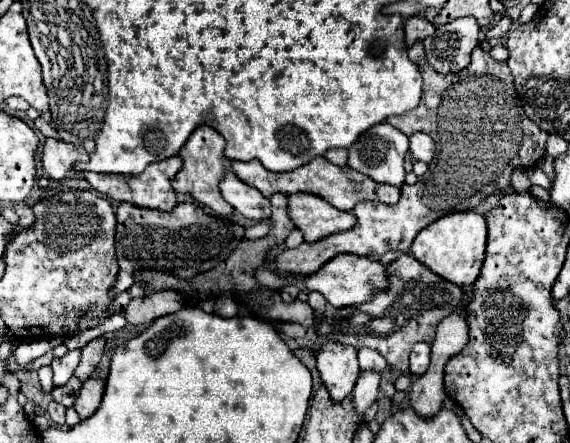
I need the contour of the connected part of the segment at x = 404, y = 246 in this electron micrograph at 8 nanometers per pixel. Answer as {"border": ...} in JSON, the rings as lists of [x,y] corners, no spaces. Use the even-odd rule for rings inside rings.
{"border":[[[422,42],[408,50],[408,58],[420,68],[424,80],[422,100],[418,108],[406,116],[390,116],[386,122],[400,132],[428,132],[432,136],[436,154],[428,172],[414,186],[404,184],[402,198],[394,206],[382,202],[356,204],[356,226],[352,230],[330,234],[314,244],[302,242],[294,250],[284,250],[276,260],[280,270],[310,276],[336,254],[382,256],[388,250],[408,252],[416,234],[428,224],[450,212],[474,210],[486,196],[494,194],[496,186],[498,190],[508,190],[512,170],[532,168],[546,154],[548,134],[532,120],[526,120],[522,106],[514,104],[518,94],[506,62],[496,62],[482,48],[474,48],[468,68],[442,76],[426,64]]]}

